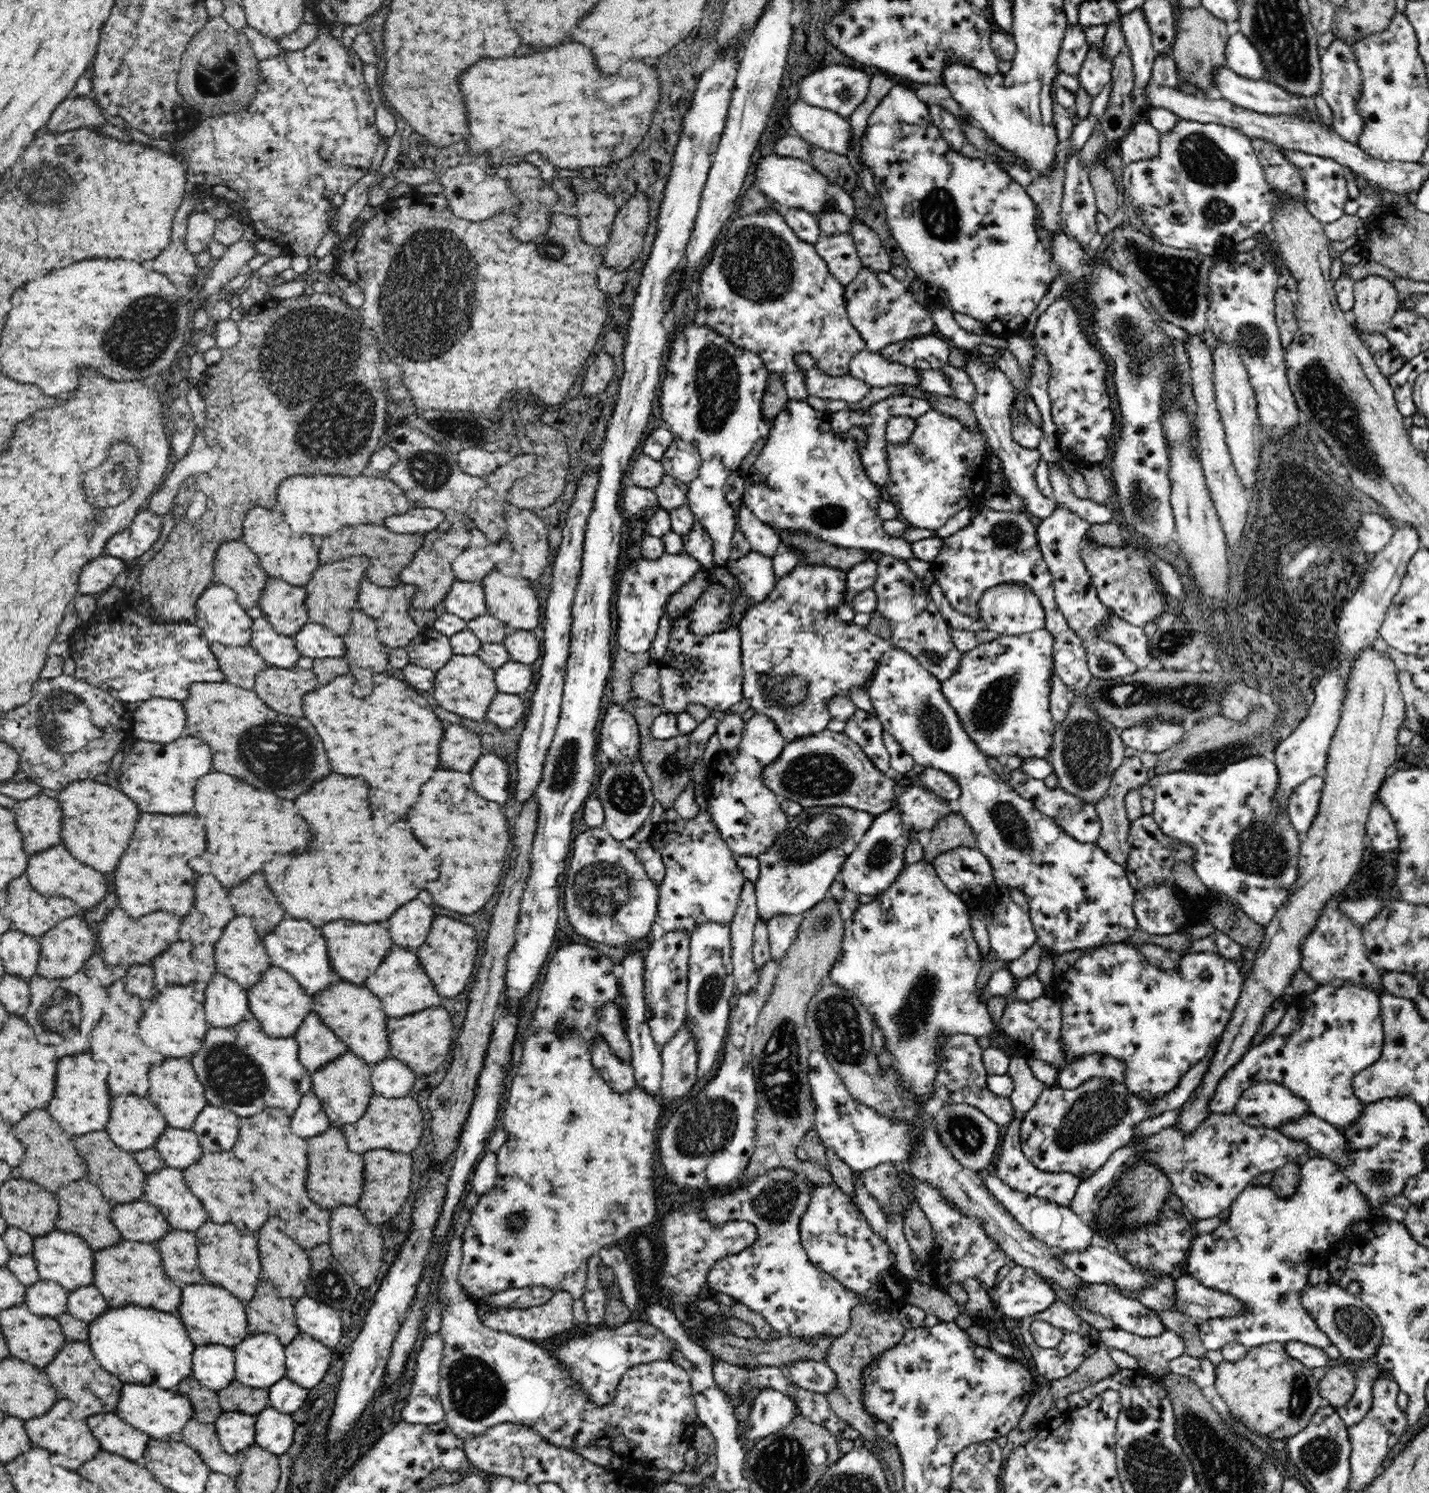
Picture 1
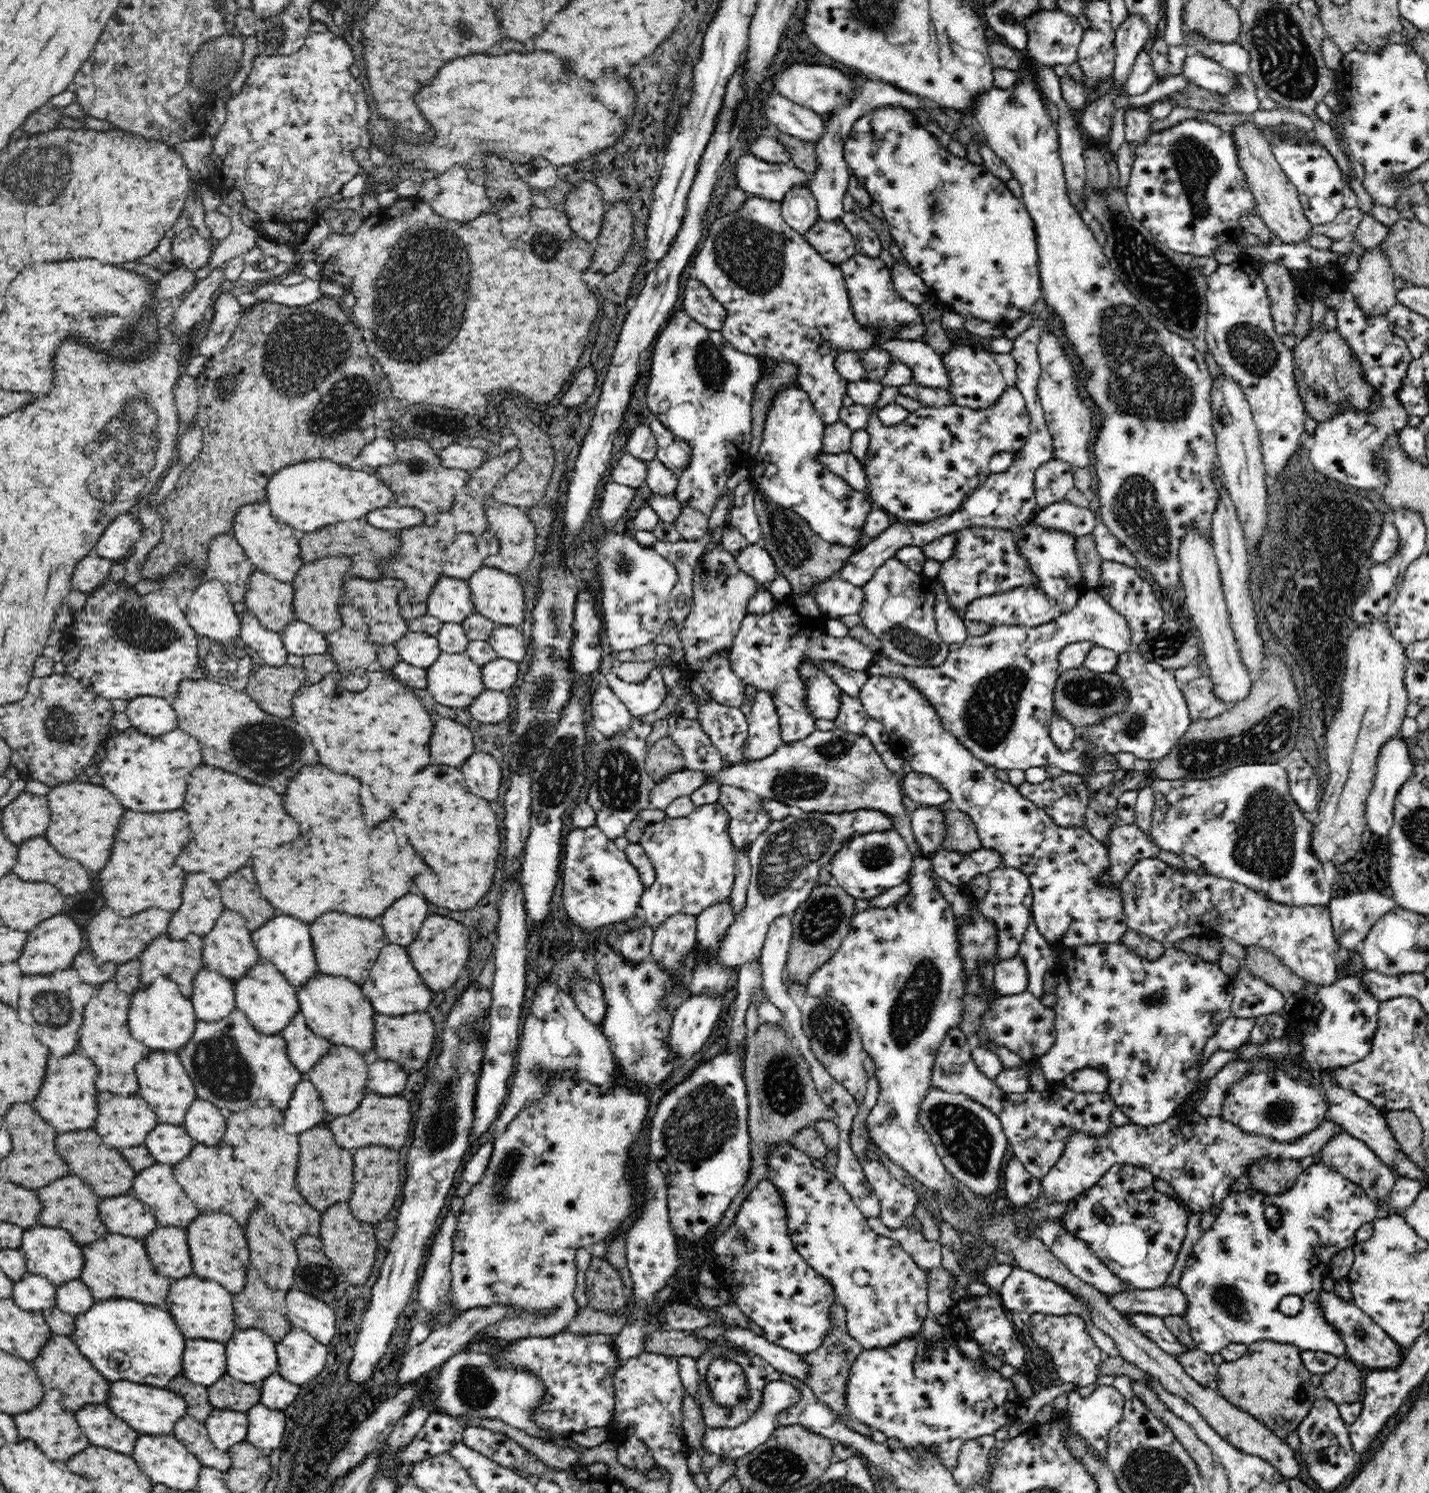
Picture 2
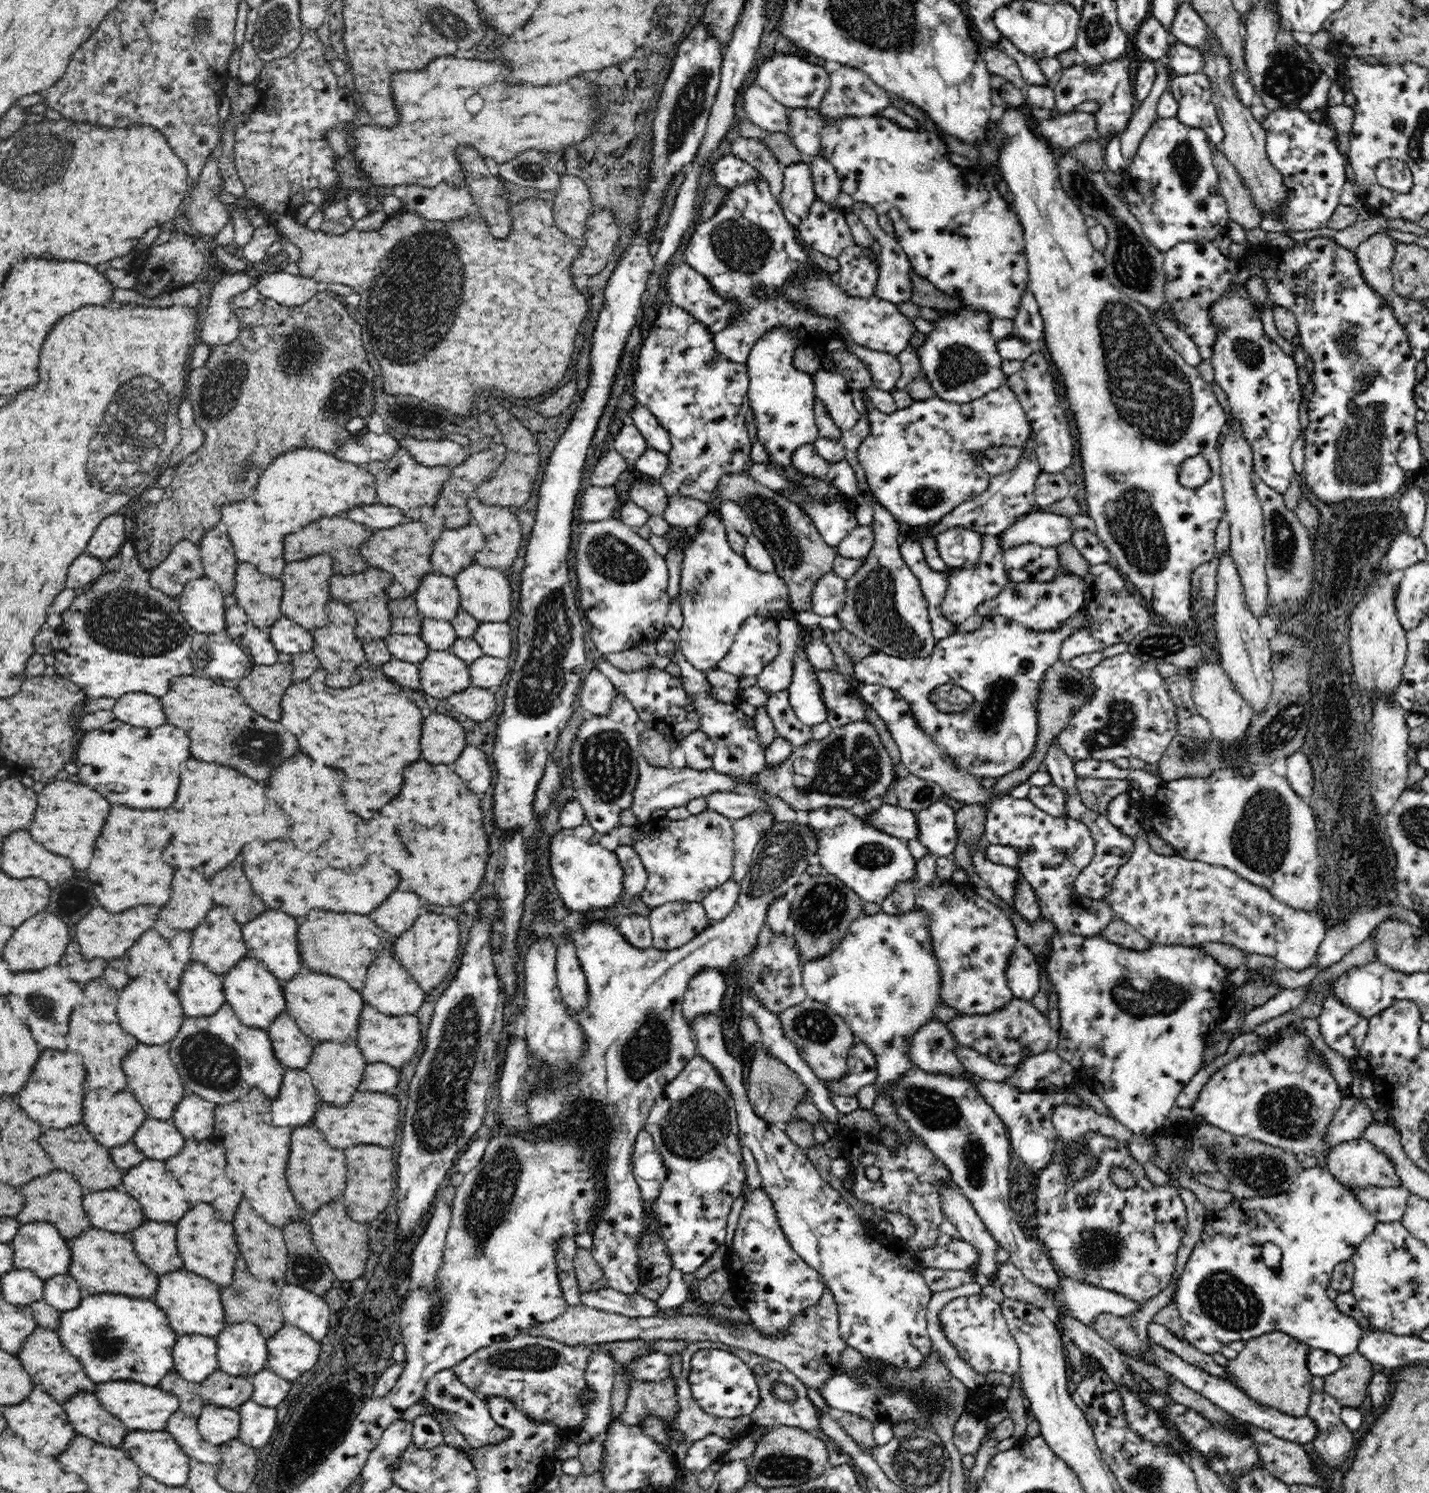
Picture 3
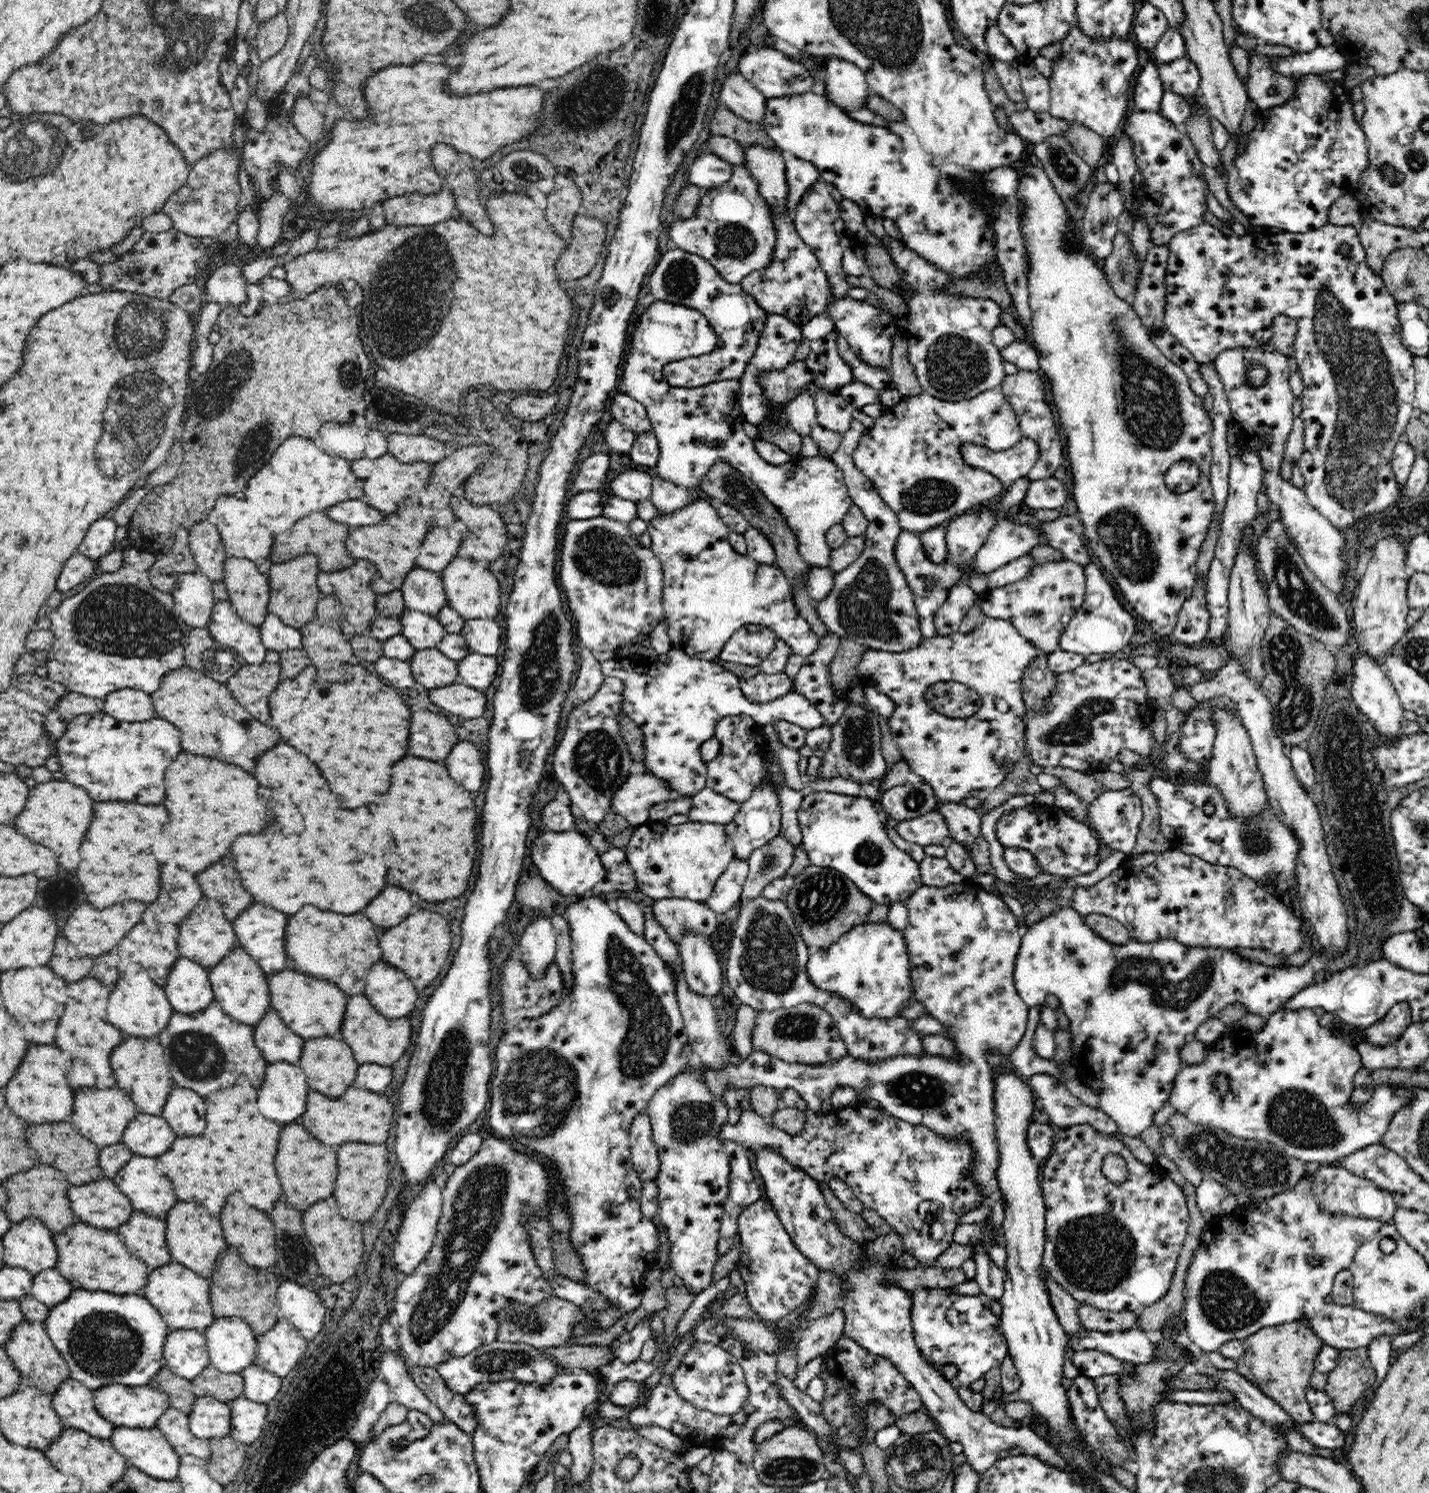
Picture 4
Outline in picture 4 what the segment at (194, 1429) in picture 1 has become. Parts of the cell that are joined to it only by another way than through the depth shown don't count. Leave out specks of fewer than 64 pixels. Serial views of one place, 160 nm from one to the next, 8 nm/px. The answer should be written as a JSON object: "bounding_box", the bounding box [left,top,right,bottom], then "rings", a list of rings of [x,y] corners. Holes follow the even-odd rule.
{"bounding_box":[156,1408,211,1459],"rings":[[[166,1408],[164,1414],[158,1418],[156,1426],[180,1456],[188,1454],[201,1459],[211,1456],[208,1439],[198,1438],[190,1432],[188,1415],[181,1410]]]}

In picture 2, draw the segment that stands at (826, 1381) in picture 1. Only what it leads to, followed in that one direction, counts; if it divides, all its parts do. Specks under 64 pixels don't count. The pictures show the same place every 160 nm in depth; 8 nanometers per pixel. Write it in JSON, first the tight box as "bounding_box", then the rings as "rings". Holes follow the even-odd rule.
{"bounding_box":[723,1327,810,1383],"rings":[[[728,1327],[723,1339],[728,1339],[730,1343],[734,1343],[734,1346],[738,1345],[738,1347],[762,1357],[776,1370],[789,1374],[802,1382],[806,1383],[810,1376],[808,1363],[799,1354],[766,1340],[766,1337],[762,1337],[762,1335],[756,1335],[748,1328]]]}

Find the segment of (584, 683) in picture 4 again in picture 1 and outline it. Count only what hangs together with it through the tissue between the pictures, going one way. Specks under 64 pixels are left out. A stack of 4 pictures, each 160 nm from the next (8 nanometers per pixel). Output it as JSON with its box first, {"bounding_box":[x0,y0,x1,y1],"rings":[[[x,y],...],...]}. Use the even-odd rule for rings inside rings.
{"bounding_box":[599,702,640,762],"rings":[[[616,702],[606,710],[601,721],[599,750],[610,762],[630,762],[640,752],[638,724],[632,711]]]}

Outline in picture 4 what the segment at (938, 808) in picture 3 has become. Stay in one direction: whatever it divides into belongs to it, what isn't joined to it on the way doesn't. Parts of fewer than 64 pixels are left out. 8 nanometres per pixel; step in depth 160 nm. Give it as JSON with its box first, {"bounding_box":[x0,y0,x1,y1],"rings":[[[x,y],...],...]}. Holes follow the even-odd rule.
{"bounding_box":[857,617,1044,803],"rings":[[[986,617],[974,632],[937,634],[918,643],[919,646],[913,650],[898,653],[868,648],[857,667],[857,682],[862,687],[873,686],[890,697],[894,712],[887,719],[888,725],[903,760],[933,788],[939,802],[958,803],[969,797],[972,790],[996,788],[1021,759],[1023,731],[1026,730],[1026,717],[1023,715],[1027,710],[1022,700],[1022,674],[1026,666],[1044,654],[1022,637],[1010,621],[990,617]],[[944,681],[961,682],[980,695],[982,704],[976,714],[970,718],[950,718],[925,706],[923,696],[928,687]]]}

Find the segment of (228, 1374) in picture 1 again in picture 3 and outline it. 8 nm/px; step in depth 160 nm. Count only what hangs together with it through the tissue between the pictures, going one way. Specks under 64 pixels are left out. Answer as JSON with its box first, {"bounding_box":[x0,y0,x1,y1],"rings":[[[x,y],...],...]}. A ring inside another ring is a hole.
{"bounding_box":[174,1334,218,1383],"rings":[[[180,1334],[174,1344],[174,1372],[187,1381],[200,1383],[218,1369],[215,1337]]]}

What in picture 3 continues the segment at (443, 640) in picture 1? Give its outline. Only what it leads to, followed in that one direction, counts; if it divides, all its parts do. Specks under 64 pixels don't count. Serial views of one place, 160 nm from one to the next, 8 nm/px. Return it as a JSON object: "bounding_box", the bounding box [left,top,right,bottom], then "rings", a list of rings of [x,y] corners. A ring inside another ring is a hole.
{"bounding_box":[383,634,428,665],"rings":[[[390,634],[383,639],[394,658],[418,665],[426,658],[428,645],[417,634]]]}

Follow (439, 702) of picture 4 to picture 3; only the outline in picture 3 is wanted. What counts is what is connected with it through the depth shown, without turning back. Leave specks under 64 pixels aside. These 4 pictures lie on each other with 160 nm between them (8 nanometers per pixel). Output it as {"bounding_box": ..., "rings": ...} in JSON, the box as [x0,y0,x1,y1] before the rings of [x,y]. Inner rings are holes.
{"bounding_box":[447,686,496,722],"rings":[[[471,686],[456,694],[450,694],[447,701],[454,706],[455,710],[476,722],[484,722],[496,712],[494,690]]]}

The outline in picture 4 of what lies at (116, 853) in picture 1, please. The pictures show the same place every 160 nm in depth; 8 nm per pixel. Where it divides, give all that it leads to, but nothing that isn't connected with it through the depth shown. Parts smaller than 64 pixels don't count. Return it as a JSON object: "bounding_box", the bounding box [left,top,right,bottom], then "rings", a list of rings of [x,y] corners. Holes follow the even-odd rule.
{"bounding_box":[13,779,94,870],"rings":[[[52,779],[38,783],[30,790],[30,798],[22,812],[14,818],[13,826],[32,842],[42,844],[58,854],[58,862],[62,868],[74,870],[80,862],[80,842],[82,834],[86,834],[86,826],[90,826],[90,818],[94,812],[94,800],[86,794],[86,789],[70,782]]]}

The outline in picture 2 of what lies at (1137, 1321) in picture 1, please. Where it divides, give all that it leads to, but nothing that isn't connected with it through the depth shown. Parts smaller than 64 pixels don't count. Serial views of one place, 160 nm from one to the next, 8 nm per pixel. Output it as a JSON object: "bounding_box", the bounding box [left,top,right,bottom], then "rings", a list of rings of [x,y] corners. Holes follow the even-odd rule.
{"bounding_box":[1122,1313,1188,1357],"rings":[[[1124,1313],[1122,1315],[1169,1355],[1178,1357],[1188,1349],[1172,1334],[1171,1330],[1168,1330],[1163,1317],[1144,1313]]]}

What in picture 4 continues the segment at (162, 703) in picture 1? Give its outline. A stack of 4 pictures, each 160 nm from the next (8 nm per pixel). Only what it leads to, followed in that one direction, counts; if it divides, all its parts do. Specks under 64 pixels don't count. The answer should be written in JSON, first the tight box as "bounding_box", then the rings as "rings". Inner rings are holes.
{"bounding_box":[102,688,156,722],"rings":[[[128,688],[107,694],[102,710],[122,722],[146,722],[156,716],[149,693]]]}

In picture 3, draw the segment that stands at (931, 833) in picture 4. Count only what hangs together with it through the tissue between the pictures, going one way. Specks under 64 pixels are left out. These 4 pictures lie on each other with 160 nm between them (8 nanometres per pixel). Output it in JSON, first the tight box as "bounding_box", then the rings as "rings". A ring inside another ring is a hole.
{"bounding_box":[860,803,919,839],"rings":[[[875,803],[874,814],[868,817],[860,812],[869,824],[877,827],[878,830],[896,836],[896,838],[916,839],[919,835],[916,813],[891,805],[890,803]]]}

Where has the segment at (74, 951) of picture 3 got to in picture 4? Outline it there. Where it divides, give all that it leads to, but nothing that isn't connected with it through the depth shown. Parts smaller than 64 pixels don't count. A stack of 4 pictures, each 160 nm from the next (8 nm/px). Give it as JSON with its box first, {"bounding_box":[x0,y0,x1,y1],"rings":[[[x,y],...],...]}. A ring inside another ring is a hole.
{"bounding_box":[47,935,93,982],"rings":[[[59,935],[58,938],[56,938],[56,942],[54,942],[54,954],[52,954],[52,958],[48,960],[47,966],[50,967],[54,973],[63,977],[64,980],[70,980],[70,982],[90,976],[93,958],[83,956],[74,959],[70,957],[68,946],[70,946],[68,940],[66,940],[64,936]]]}

